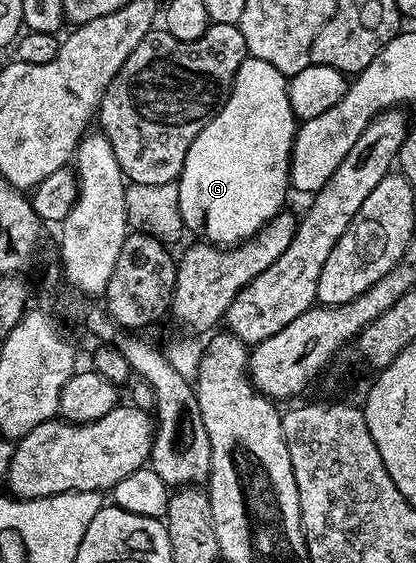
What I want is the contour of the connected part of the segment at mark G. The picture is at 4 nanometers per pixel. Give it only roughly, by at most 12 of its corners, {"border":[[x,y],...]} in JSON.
{"border":[[246,56],[175,182],[218,247],[286,208],[289,83]]}

